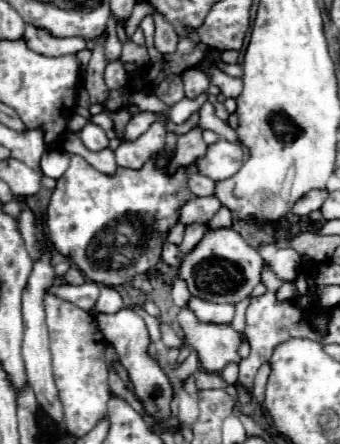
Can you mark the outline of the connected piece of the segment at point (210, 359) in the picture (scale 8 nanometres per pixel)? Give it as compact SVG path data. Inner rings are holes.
M181 309L177 321L183 329L185 343L199 355L199 363L205 371L223 371L229 363L239 363L239 347L245 335L235 331L231 325L205 323L195 317L191 309Z

